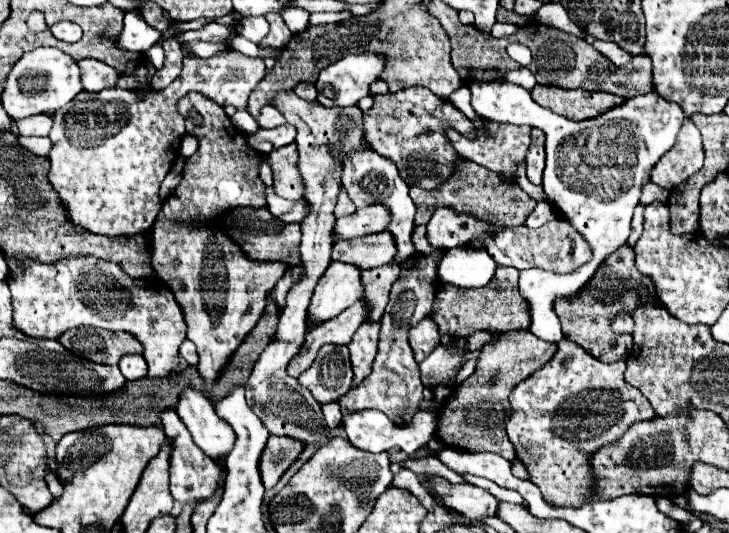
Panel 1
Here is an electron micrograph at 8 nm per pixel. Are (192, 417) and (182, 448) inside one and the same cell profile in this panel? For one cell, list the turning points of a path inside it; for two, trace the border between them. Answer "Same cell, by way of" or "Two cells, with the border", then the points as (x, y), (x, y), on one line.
Two cells, with the border (176, 410), (177, 415), (179, 415), (185, 427), (191, 433), (195, 445), (208, 458), (218, 461)

